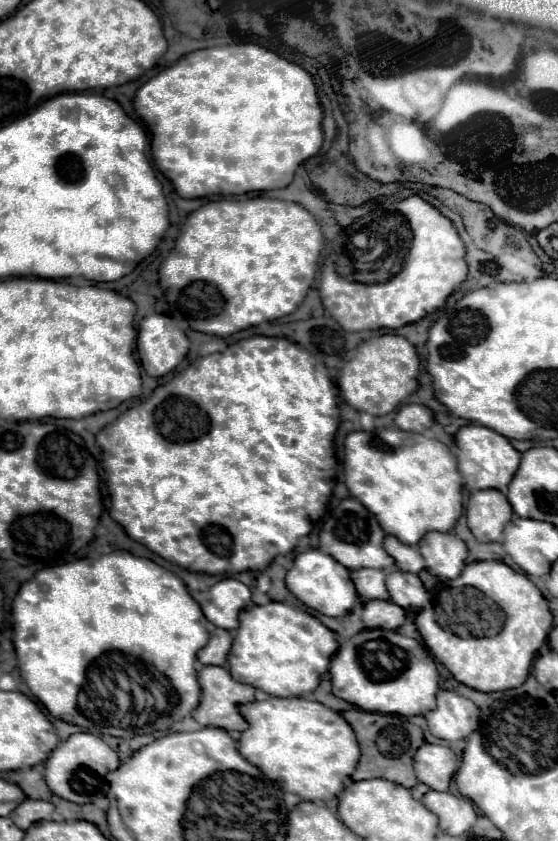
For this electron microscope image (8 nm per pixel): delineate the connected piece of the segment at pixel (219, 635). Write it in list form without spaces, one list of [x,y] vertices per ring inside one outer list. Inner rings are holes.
[[[215,629],[211,633],[209,643],[197,653],[197,659],[203,665],[225,665],[227,663],[227,653],[231,649],[231,635],[225,629]]]

